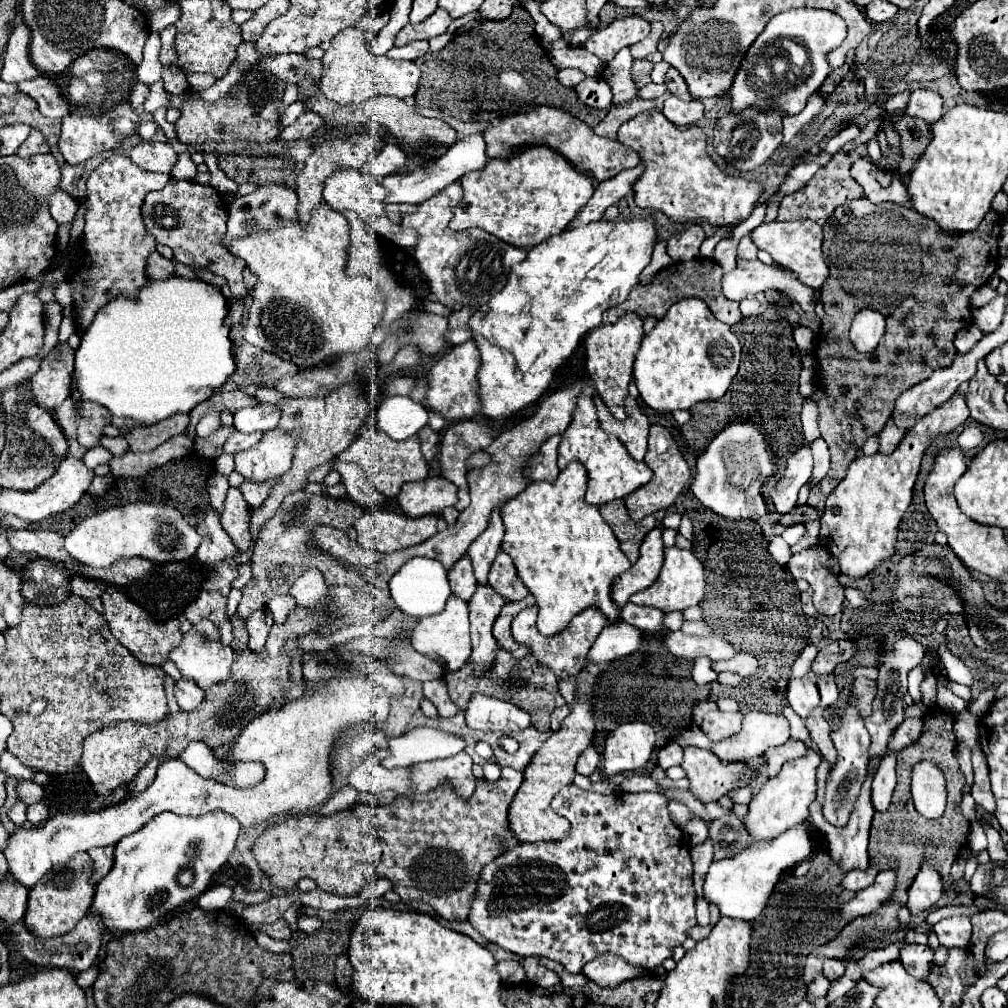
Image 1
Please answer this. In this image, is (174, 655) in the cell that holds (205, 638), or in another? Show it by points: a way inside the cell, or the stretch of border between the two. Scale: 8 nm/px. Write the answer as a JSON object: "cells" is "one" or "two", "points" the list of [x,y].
{"cells":"one","points":[[182,659]]}

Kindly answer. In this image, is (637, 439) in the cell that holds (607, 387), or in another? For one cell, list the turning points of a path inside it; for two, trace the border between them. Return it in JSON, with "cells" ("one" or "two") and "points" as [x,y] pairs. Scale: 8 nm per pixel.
{"cells":"two","points":[[596,395],[599,395],[599,398],[607,405],[609,412],[617,420],[626,418],[624,401],[629,396]]}

